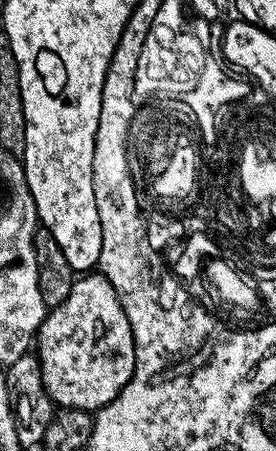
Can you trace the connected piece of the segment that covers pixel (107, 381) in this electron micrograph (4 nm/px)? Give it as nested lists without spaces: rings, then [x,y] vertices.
[[[84,274],[73,283],[66,302],[51,309],[41,322],[34,348],[38,353],[44,388],[53,405],[60,408],[99,410],[106,407],[122,391],[126,382],[130,382],[136,369],[134,334],[130,330],[126,310],[122,310],[122,302],[114,286],[103,274]]]

